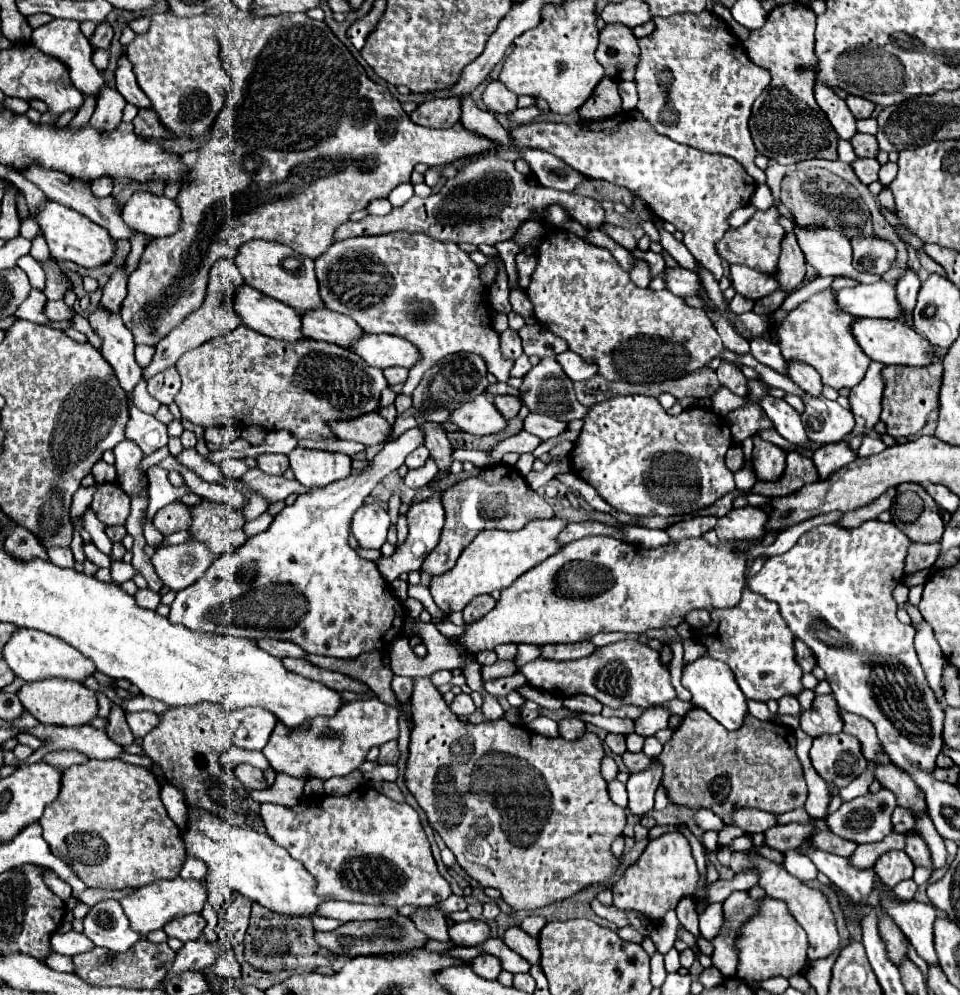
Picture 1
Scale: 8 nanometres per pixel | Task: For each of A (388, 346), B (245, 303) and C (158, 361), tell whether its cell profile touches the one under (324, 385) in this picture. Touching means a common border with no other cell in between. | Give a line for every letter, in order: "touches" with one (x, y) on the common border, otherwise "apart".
A: touches (364, 360)
B: touches (271, 338)
C: touches (206, 342)

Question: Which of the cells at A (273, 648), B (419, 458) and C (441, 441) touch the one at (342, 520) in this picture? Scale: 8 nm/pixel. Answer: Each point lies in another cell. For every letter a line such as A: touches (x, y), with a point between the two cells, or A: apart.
A: touches (284, 640)
B: touches (412, 451)
C: touches (423, 435)

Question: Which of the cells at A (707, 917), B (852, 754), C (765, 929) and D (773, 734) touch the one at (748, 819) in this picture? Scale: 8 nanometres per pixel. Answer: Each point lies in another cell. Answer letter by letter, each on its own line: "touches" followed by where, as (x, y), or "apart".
A: apart
B: apart
C: apart
D: touches (752, 808)

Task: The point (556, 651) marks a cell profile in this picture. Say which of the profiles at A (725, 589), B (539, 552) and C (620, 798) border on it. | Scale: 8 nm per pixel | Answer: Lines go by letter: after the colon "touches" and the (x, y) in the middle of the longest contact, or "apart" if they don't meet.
A: touches (566, 642)
B: apart
C: apart

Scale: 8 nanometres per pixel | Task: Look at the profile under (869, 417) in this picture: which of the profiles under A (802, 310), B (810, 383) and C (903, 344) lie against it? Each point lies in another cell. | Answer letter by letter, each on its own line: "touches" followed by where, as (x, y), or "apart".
A: touches (863, 377)
B: apart
C: touches (879, 361)

